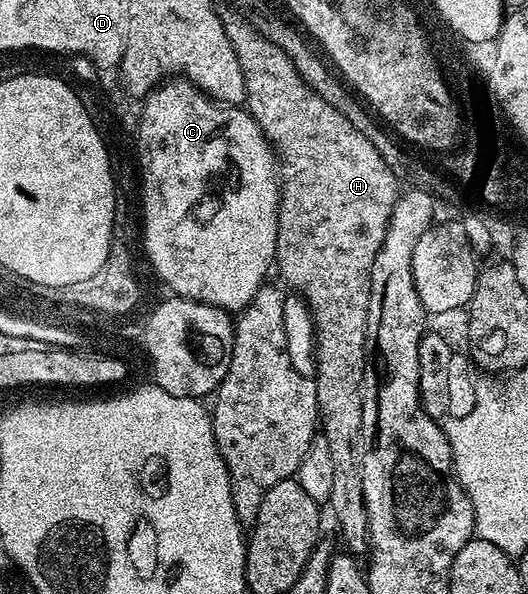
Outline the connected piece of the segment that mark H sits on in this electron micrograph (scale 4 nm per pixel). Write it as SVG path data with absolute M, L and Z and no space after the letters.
M224 21L224 30L244 72L244 96L249 115L264 132L272 146L278 166L280 206L274 269L296 293L304 296L312 325L316 328L316 407L318 425L326 443L330 443L334 491L327 504L336 516L340 537L356 555L368 551L368 516L362 495L360 466L360 428L362 427L362 391L364 390L364 340L370 307L370 279L374 259L382 247L386 227L402 185L396 182L393 166L379 154L366 136L358 132L334 107L304 81L295 63L273 41L258 35L244 21Z

